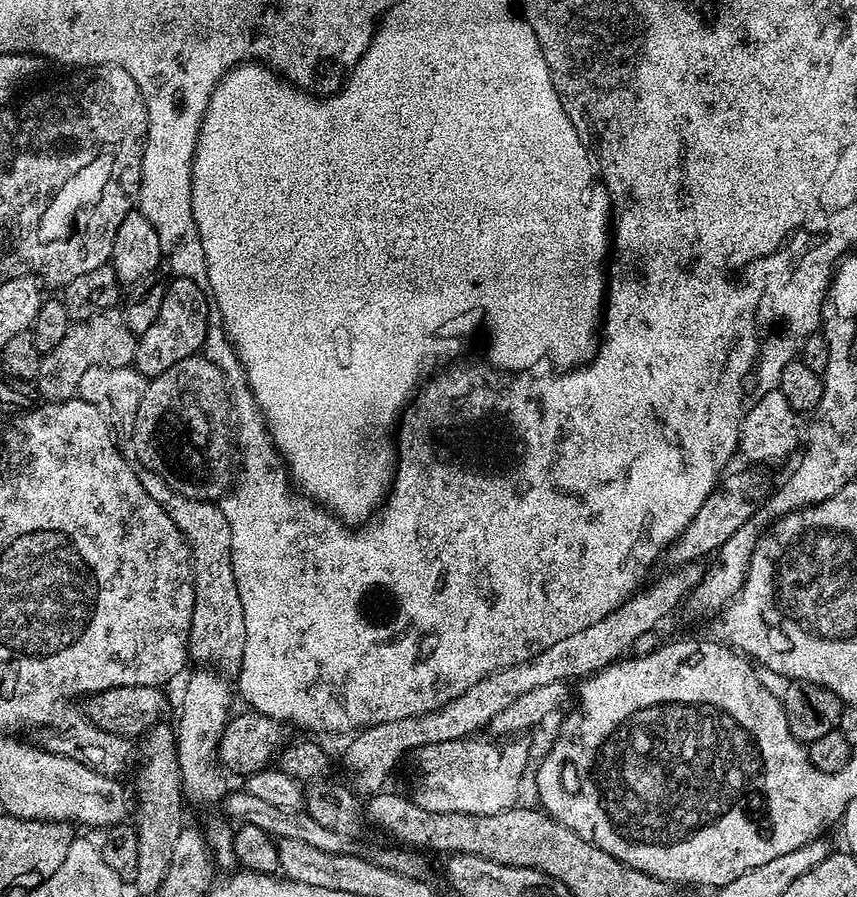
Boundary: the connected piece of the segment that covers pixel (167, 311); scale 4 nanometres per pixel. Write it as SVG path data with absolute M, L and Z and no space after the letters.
M181 276L169 279L158 318L154 318L150 330L137 339L134 367L151 378L170 370L174 362L197 355L208 340L208 308L210 312L210 296L201 281Z

